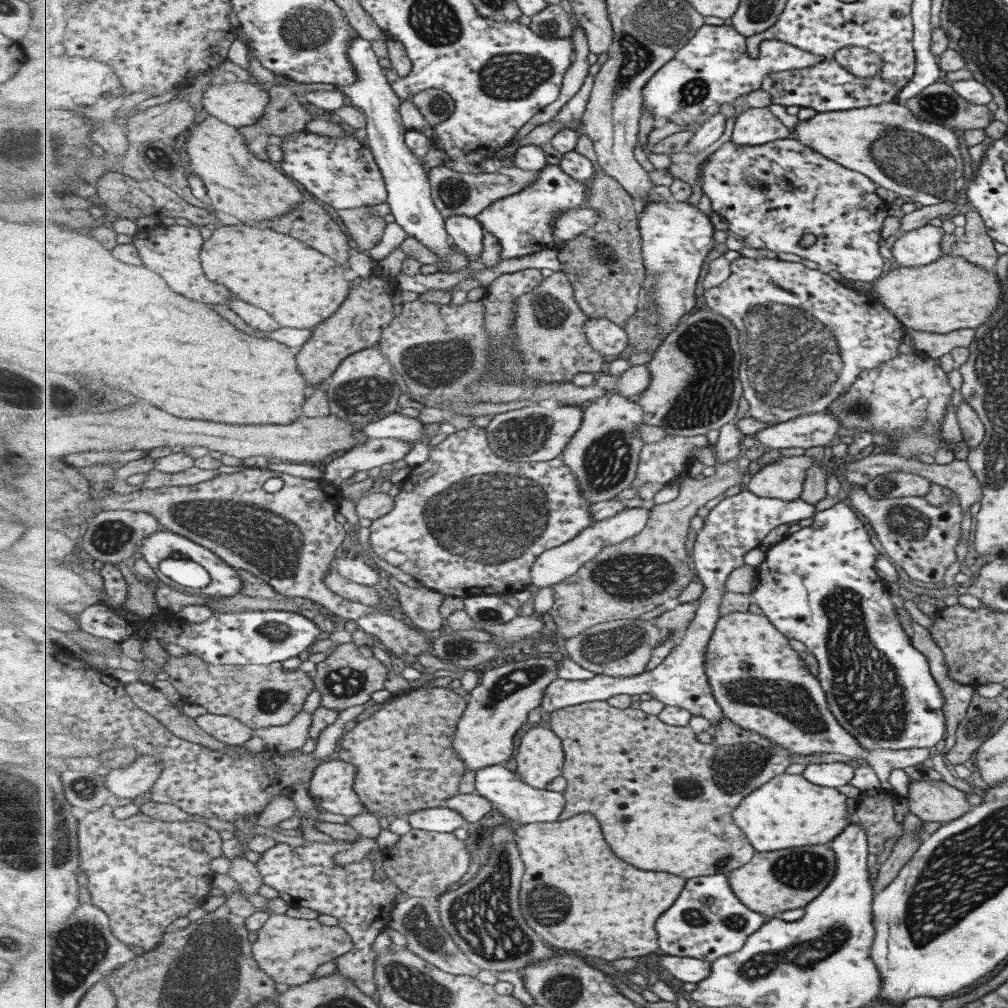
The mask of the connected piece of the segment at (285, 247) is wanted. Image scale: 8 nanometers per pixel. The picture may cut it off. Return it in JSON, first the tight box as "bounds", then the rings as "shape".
{"bounds":[200,223,353,329],"shape":[[[243,223],[236,226],[217,226],[217,230],[204,243],[200,257],[210,280],[223,282],[225,286],[229,286],[229,290],[237,292],[241,300],[265,308],[277,318],[279,324],[289,328],[311,329],[331,318],[347,300],[353,286],[353,276],[350,275],[348,267],[293,236],[263,226]]]}

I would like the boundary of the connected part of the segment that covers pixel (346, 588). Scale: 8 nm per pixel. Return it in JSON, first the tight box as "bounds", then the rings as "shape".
{"bounds":[327,568,381,606],"shape":[[[331,568],[331,572],[327,573],[327,586],[331,590],[339,593],[339,596],[351,602],[359,602],[367,604],[367,606],[377,606],[381,602],[381,596],[375,588],[367,588],[364,584],[359,584],[339,573],[337,568]]]}

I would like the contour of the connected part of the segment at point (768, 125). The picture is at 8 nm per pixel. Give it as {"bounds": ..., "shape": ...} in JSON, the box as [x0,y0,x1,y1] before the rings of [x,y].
{"bounds":[731,107,793,146],"shape":[[[768,107],[748,108],[736,117],[731,140],[739,146],[759,146],[793,135],[792,128],[787,128]]]}

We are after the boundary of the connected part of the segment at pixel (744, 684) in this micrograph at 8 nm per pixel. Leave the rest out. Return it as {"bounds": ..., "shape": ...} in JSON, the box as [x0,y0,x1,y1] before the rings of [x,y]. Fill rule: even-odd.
{"bounds":[705,612,930,795],"shape":[[[733,612],[721,617],[707,645],[705,670],[726,718],[742,730],[763,734],[799,760],[812,754],[831,754],[831,762],[855,764],[861,759],[876,774],[879,789],[897,795],[889,781],[895,770],[930,757],[927,748],[865,751],[830,714],[826,692],[819,677],[811,674],[807,658],[801,658],[801,654],[791,648],[789,637],[764,614]]]}

